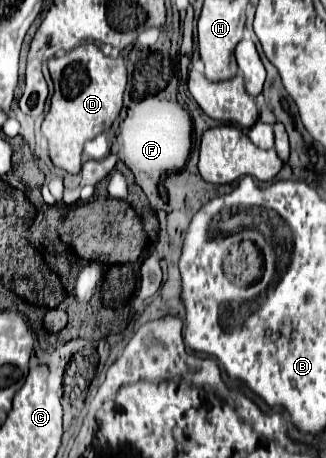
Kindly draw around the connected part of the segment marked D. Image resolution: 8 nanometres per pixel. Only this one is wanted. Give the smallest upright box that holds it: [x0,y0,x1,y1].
[42,43,126,175]

